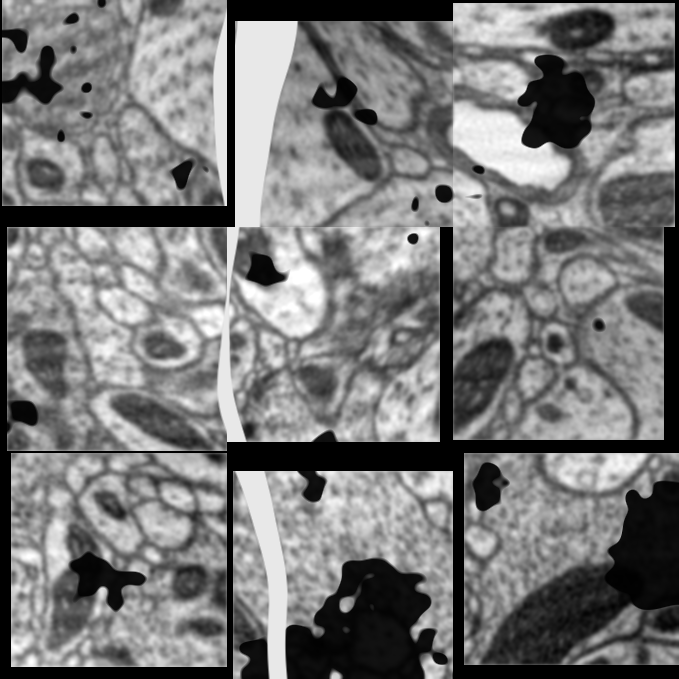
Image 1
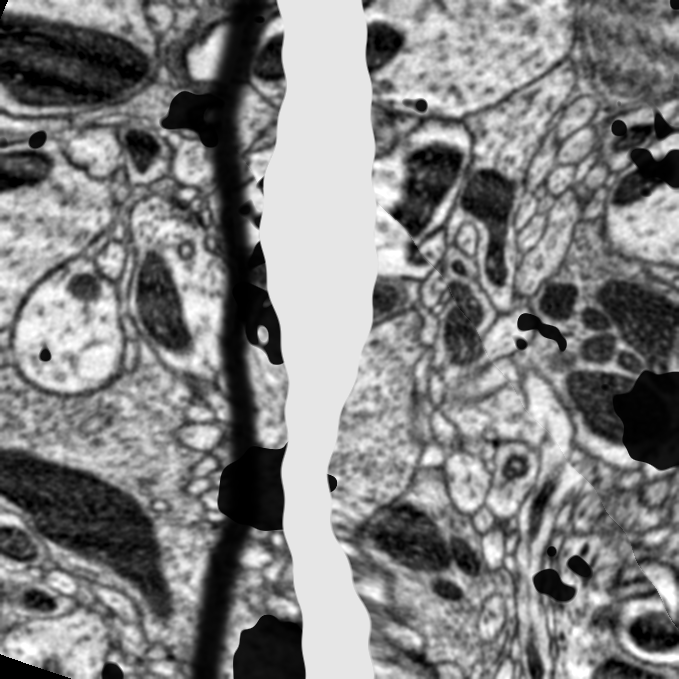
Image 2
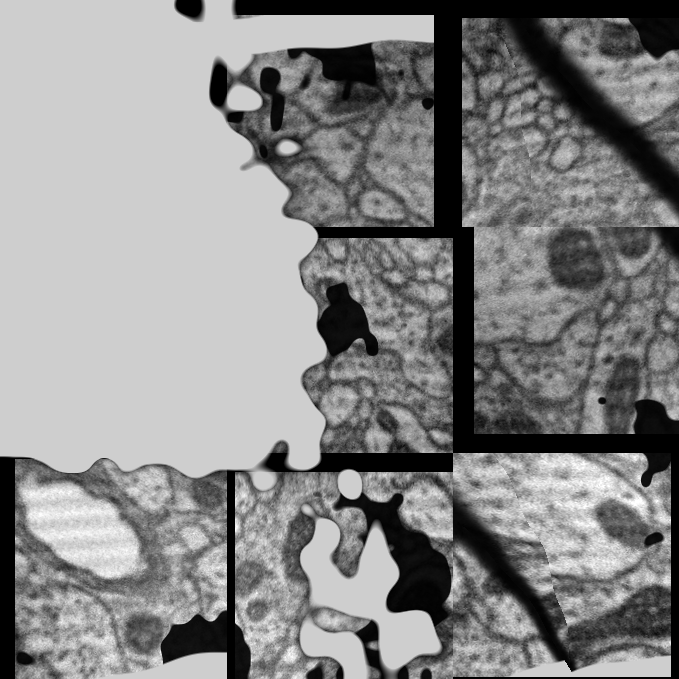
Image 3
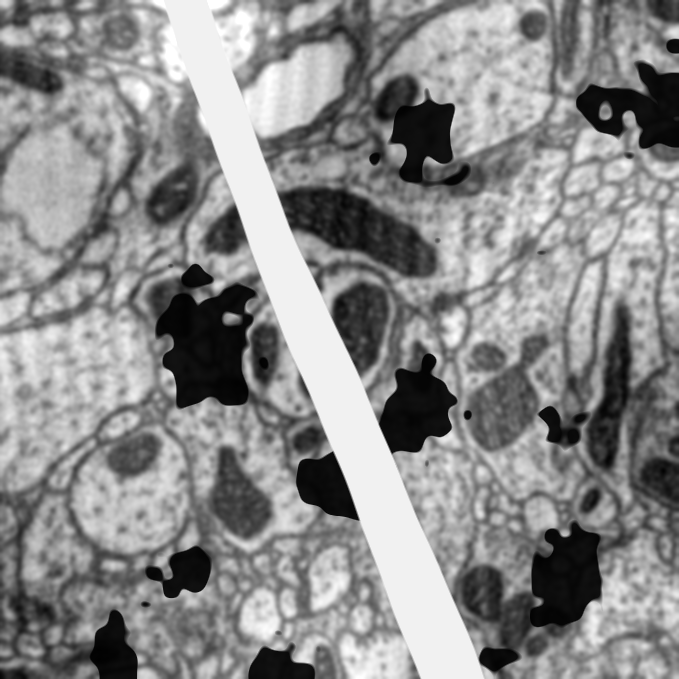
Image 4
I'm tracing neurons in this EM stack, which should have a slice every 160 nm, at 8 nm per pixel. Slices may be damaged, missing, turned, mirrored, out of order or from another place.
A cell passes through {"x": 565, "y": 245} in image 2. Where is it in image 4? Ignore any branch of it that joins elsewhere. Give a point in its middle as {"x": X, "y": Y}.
{"x": 510, "y": 375}

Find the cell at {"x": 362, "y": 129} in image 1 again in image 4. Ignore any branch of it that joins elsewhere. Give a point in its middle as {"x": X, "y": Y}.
{"x": 478, "y": 78}

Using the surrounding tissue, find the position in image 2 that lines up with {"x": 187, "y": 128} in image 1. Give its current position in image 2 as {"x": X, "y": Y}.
{"x": 484, "y": 93}

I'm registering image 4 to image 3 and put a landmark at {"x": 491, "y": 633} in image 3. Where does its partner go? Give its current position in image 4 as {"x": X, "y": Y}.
{"x": 494, "y": 300}

